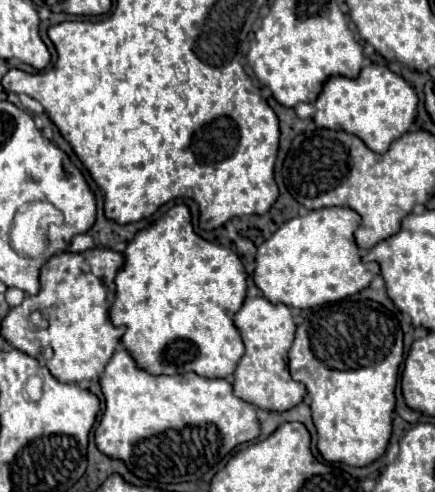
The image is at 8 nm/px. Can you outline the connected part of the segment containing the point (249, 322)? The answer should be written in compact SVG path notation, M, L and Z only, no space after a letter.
M246 298L242 308L234 314L234 324L240 330L246 352L236 366L232 388L238 398L244 398L252 406L268 412L284 412L300 404L306 388L294 382L288 372L288 348L292 346L296 324L292 320L290 308L284 304L270 304L266 298Z

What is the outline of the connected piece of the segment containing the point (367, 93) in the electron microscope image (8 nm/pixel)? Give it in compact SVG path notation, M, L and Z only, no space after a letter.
M370 64L366 68L360 70L360 76L354 78L346 78L346 76L332 76L324 82L324 88L320 92L320 96L314 102L314 122L318 128L328 128L328 130L344 130L350 132L354 136L358 136L370 150L382 154L388 150L388 146L400 138L402 134L406 134L406 130L410 128L410 124L414 122L416 116L416 106L418 106L418 98L416 92L412 90L412 86L398 74L392 74L386 66L376 66Z

